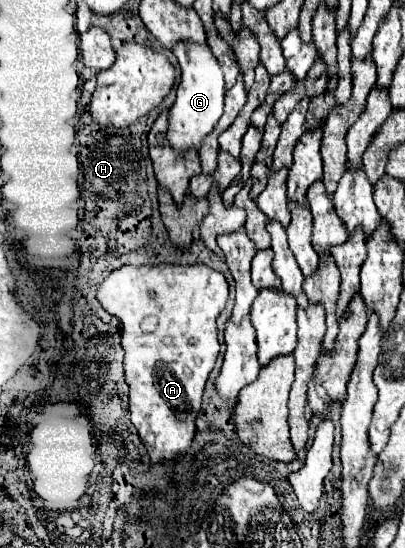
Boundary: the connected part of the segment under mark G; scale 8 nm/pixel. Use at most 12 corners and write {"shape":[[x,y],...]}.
{"shape":[[173,45],[181,67],[167,139],[201,145],[223,115],[223,71],[209,45]]}

